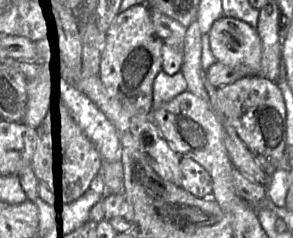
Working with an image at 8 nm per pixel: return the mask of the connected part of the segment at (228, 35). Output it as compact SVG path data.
M222 16L217 19L208 32L211 52L217 62L232 67L245 66L258 75L261 70L262 44L255 28L234 17Z

